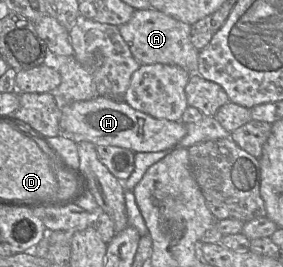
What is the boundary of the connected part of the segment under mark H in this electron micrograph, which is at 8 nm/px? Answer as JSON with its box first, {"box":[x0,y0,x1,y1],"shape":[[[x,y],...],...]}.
{"box":[61,96,187,152],"shape":[[[97,96],[87,101],[61,104],[61,134],[76,143],[88,141],[94,145],[113,145],[138,152],[160,152],[177,146],[187,134],[182,121],[157,119],[132,108],[128,103]]]}

